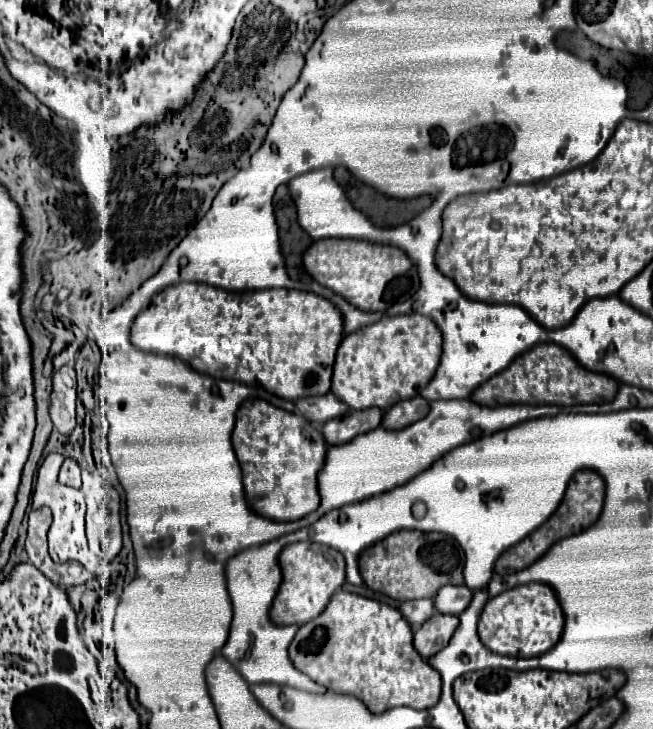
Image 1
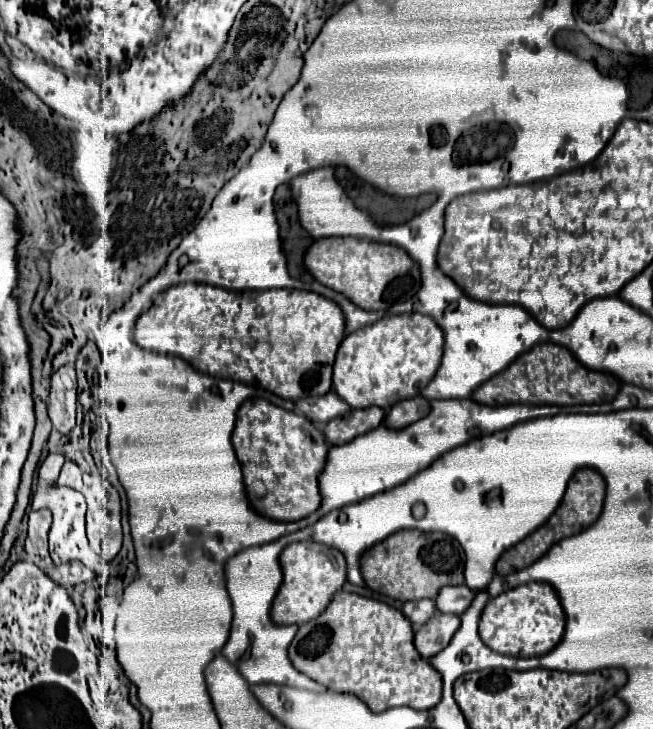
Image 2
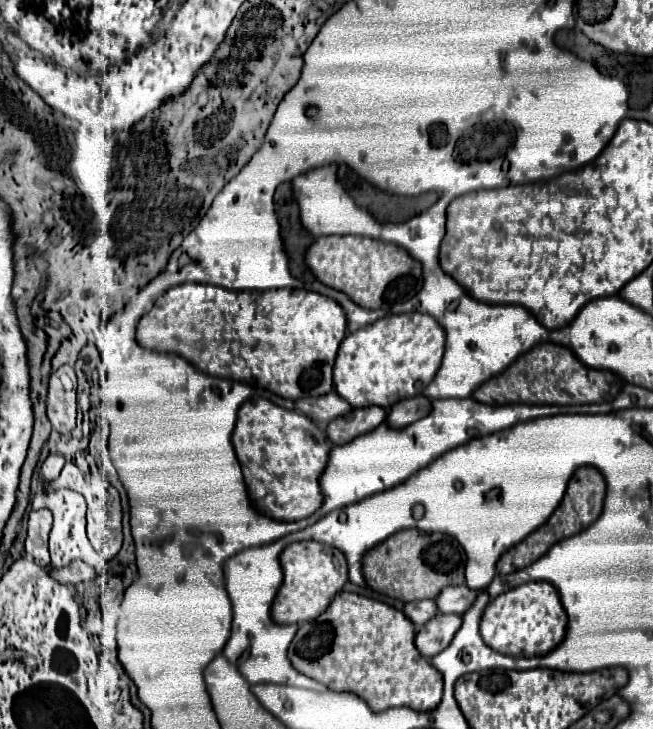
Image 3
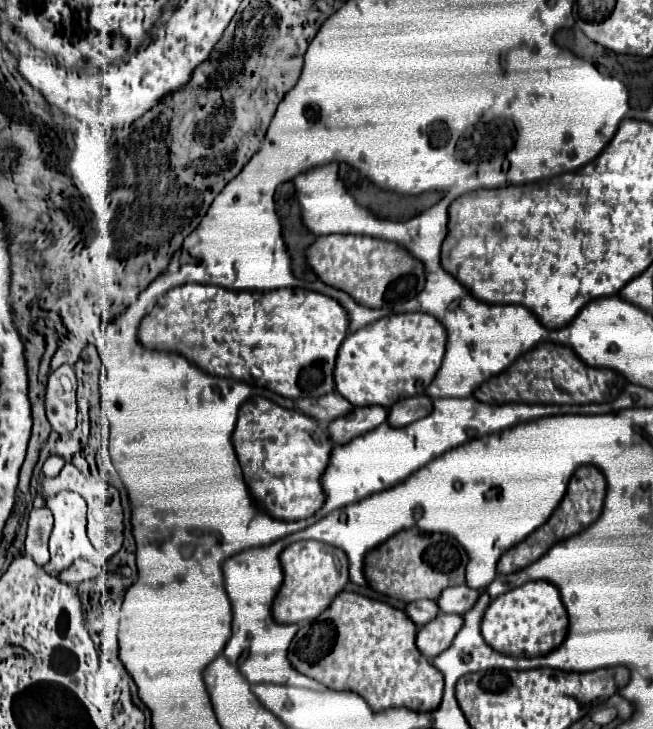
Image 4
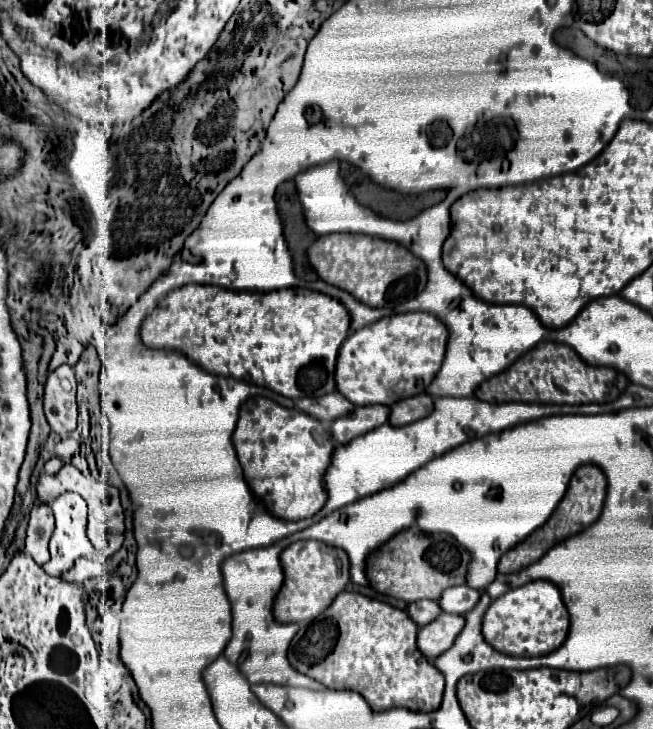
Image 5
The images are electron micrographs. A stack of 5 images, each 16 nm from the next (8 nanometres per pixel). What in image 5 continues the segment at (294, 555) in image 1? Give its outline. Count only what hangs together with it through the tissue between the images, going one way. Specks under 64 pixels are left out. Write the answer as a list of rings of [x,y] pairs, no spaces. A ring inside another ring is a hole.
[[[300,540],[290,544],[282,554],[280,562],[284,568],[284,584],[274,600],[274,620],[282,624],[314,620],[332,600],[344,590],[350,580],[348,556],[340,548],[328,546],[316,540]]]

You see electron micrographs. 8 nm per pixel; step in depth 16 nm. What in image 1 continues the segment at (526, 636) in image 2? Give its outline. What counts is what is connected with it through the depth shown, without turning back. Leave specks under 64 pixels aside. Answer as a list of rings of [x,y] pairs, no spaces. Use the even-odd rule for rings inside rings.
[[[540,582],[520,584],[490,598],[482,608],[478,620],[478,636],[482,644],[488,650],[504,656],[520,656],[524,646],[526,648],[532,646],[534,656],[540,656],[560,640],[562,628],[564,628],[564,614],[560,610],[560,604],[552,588]]]

